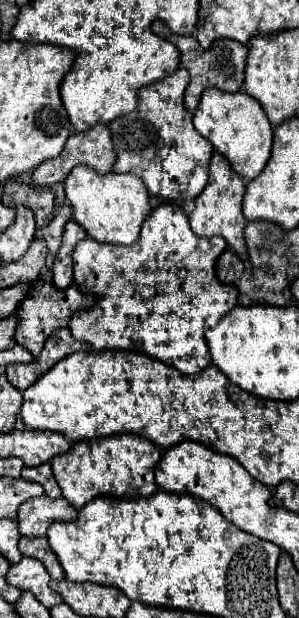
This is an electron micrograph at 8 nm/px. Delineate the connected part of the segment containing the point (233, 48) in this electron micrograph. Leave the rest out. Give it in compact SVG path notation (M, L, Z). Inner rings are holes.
M155 21L153 25L153 31L157 35L163 33L163 37L167 41L171 41L179 53L181 53L181 65L189 71L191 75L191 83L185 91L185 107L193 113L199 105L199 99L201 99L201 93L209 87L217 87L219 91L225 91L225 93L237 93L243 89L243 81L245 81L245 59L247 59L247 45L239 43L239 41L233 41L233 39L217 39L209 49L201 49L201 45L197 43L195 37L183 37L183 35L175 35L173 31L167 29L167 25L163 21Z

